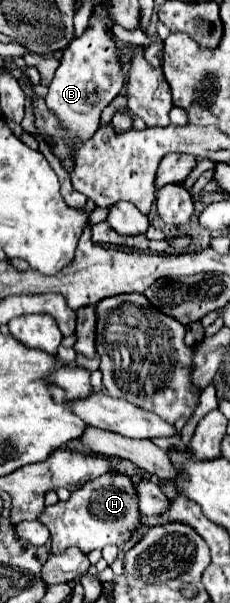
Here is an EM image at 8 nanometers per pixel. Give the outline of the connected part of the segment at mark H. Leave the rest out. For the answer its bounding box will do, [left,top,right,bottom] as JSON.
[39,471,139,555]

